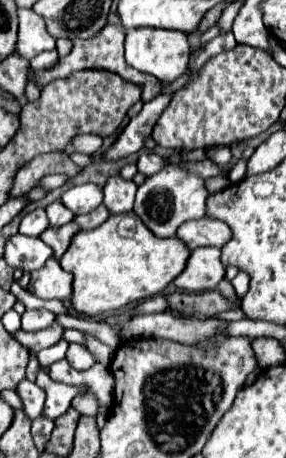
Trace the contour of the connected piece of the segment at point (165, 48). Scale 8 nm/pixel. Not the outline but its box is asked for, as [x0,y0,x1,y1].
[126,29,190,83]

